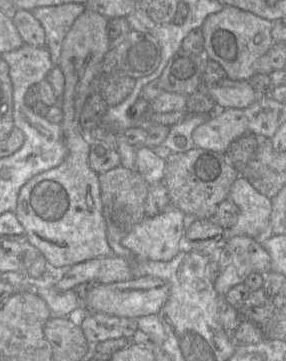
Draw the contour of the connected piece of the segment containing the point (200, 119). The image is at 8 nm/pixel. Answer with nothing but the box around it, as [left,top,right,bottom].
[162,111,213,153]

